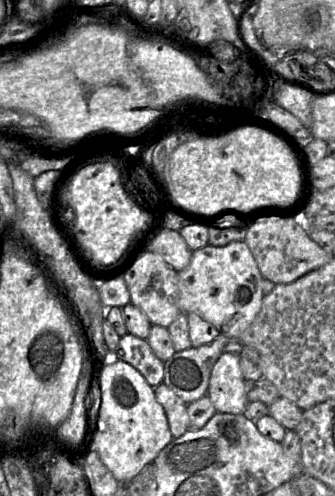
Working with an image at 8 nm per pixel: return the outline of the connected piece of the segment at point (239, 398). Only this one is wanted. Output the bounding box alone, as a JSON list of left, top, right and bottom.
[207,352,248,414]

